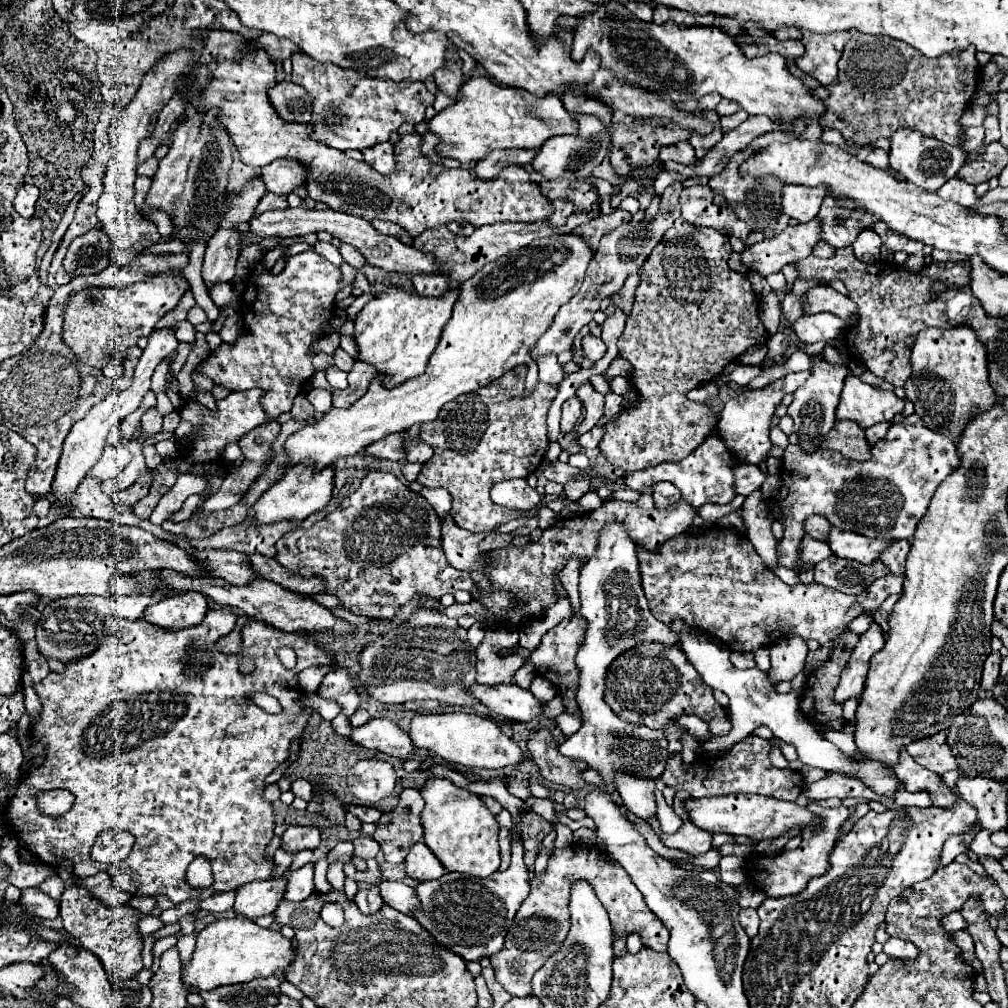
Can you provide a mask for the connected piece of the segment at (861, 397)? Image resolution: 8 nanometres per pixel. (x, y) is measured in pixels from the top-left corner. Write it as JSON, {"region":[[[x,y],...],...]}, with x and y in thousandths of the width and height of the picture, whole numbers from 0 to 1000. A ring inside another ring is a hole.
{"region":[[[841,371],[837,377],[833,401],[829,405],[831,417],[847,417],[855,425],[863,425],[871,419],[885,417],[887,411],[897,407],[897,397],[887,389],[871,387],[857,381],[851,373]]]}

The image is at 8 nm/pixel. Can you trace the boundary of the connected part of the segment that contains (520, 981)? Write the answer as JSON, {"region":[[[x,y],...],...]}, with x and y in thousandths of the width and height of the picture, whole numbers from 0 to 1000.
{"region":[[[562,839],[558,843],[550,843],[546,849],[542,869],[538,873],[528,871],[526,877],[526,887],[514,901],[514,907],[502,927],[500,938],[496,944],[486,948],[486,954],[492,964],[492,972],[508,986],[508,988],[522,988],[528,984],[526,972],[534,960],[542,954],[550,942],[554,942],[556,935],[562,931],[563,921],[565,921],[565,907],[563,907],[563,889],[565,889],[565,879],[569,873],[581,871],[597,897],[601,899],[605,907],[605,915],[609,921],[609,927],[623,929],[625,925],[633,925],[637,929],[639,938],[661,944],[663,938],[663,923],[649,911],[645,901],[639,895],[639,889],[633,885],[625,869],[613,859],[601,845],[597,845],[593,839]]]}

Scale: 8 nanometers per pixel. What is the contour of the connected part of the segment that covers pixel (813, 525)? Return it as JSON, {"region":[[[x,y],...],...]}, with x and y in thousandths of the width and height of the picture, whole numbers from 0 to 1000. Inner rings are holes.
{"region":[[[808,512],[808,514],[802,514],[800,516],[800,530],[804,530],[806,534],[813,536],[813,538],[821,538],[821,524],[819,524],[819,514],[815,512]]]}

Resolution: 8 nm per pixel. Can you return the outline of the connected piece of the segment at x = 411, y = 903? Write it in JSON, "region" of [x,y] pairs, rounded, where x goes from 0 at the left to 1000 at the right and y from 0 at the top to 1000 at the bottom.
{"region":[[[381,873],[377,883],[379,883],[381,895],[387,897],[389,901],[401,905],[401,907],[411,909],[411,907],[415,907],[419,903],[419,897],[417,897],[417,893],[413,889],[413,883],[403,879],[403,877],[399,877],[399,875]]]}

